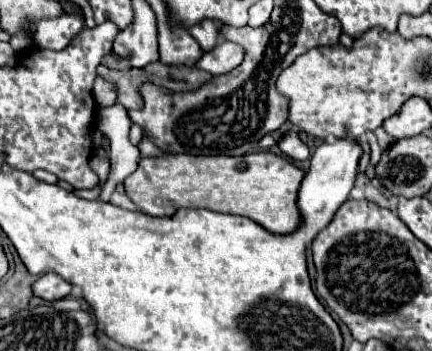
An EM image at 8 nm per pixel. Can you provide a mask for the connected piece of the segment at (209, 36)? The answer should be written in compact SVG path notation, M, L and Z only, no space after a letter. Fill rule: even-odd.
M205 20L203 24L195 24L195 28L191 28L189 32L201 46L203 52L211 50L215 44L217 44L217 38L219 38L219 28L213 20Z

